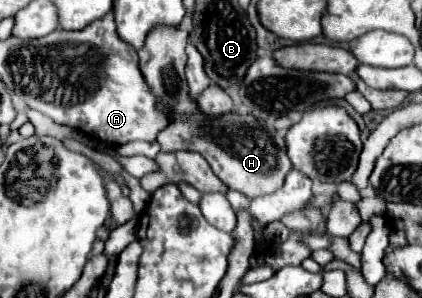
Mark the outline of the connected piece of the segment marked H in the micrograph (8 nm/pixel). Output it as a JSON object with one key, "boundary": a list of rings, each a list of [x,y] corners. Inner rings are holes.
{"boundary":[[[158,28],[158,32],[150,32],[146,48],[138,52],[140,72],[144,74],[150,92],[156,96],[156,106],[168,116],[168,126],[158,132],[156,140],[166,152],[194,150],[202,154],[214,174],[228,188],[234,188],[250,198],[276,192],[292,166],[286,154],[284,132],[278,132],[274,124],[258,120],[252,114],[226,112],[222,116],[206,116],[188,94],[188,82],[184,76],[186,42],[188,32],[180,28]]]}

